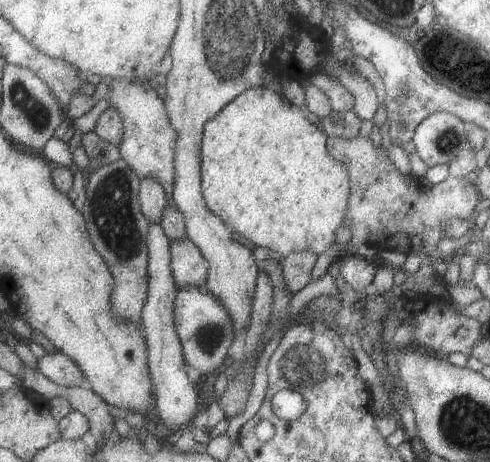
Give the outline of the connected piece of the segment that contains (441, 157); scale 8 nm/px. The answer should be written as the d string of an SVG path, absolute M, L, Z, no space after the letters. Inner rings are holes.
M441 111L426 116L415 127L411 138L416 148L416 154L428 167L436 164L449 164L461 151L472 148L466 137L466 124L455 115Z

